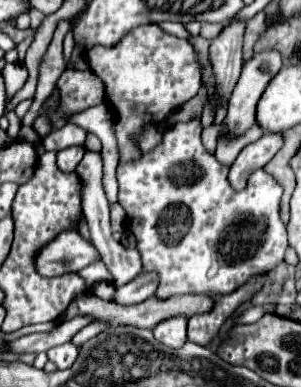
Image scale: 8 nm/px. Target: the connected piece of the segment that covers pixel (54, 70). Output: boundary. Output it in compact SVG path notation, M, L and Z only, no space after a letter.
M62 20L58 24L50 46L48 46L48 50L44 52L44 56L40 60L40 76L38 76L36 96L34 96L34 101L23 118L23 126L32 127L42 104L50 98L56 80L66 70L66 62L64 62L64 54L62 54L62 40L64 40L64 34L68 32L68 28L70 28L70 24L66 20Z

